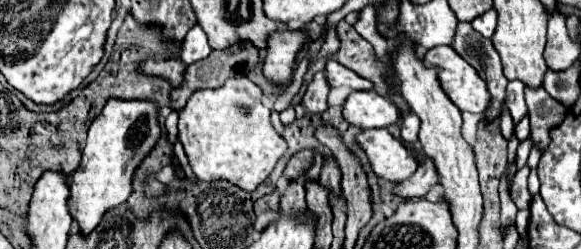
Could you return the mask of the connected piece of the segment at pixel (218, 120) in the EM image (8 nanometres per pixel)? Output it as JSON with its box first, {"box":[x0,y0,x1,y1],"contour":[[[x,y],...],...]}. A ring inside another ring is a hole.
{"box":[178,77,286,191],"contour":[[[246,77],[226,81],[218,89],[192,93],[180,111],[178,137],[198,179],[228,179],[246,191],[254,191],[286,151],[286,141],[272,127],[270,109],[262,103],[262,89]]]}

